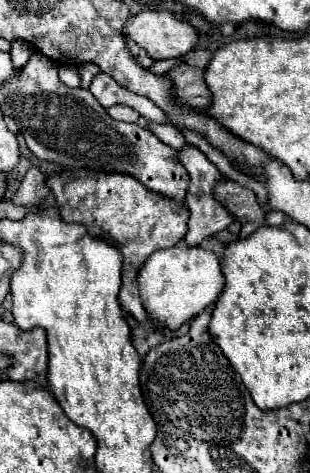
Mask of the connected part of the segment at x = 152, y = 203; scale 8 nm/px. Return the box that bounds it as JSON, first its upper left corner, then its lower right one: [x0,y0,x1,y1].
[46,169,188,327]

